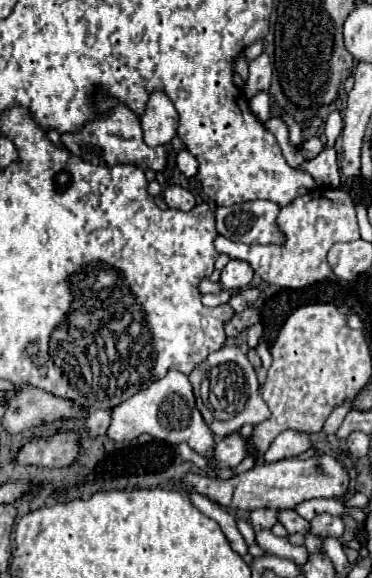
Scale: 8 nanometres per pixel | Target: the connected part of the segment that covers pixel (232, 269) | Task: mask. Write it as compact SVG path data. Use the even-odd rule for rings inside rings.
M230 260L224 270L220 272L220 284L226 290L244 290L250 280L252 280L254 272L252 266L244 260Z

